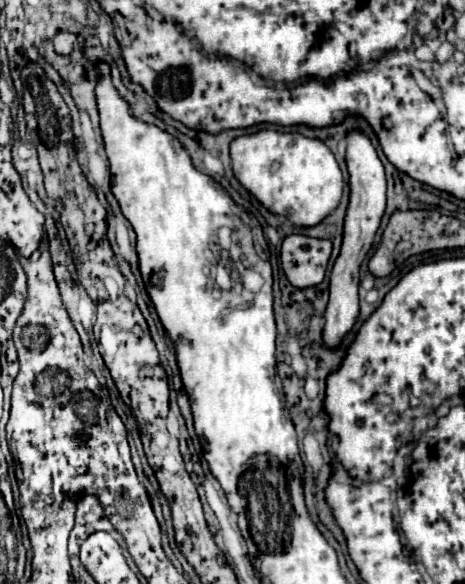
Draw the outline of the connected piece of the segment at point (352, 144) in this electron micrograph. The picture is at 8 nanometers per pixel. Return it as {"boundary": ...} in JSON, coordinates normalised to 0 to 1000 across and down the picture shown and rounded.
{"boundary":[[[757,226],[744,233],[744,281],[753,295],[753,349],[740,373],[740,411],[731,438],[723,442],[710,469],[710,514],[701,527],[701,558],[697,558],[697,589],[723,596],[740,572],[761,558],[770,545],[770,466],[783,438],[791,435],[809,394],[817,387],[826,356],[830,356],[830,305],[826,284],[813,274],[813,264],[800,243],[778,226]]]}

